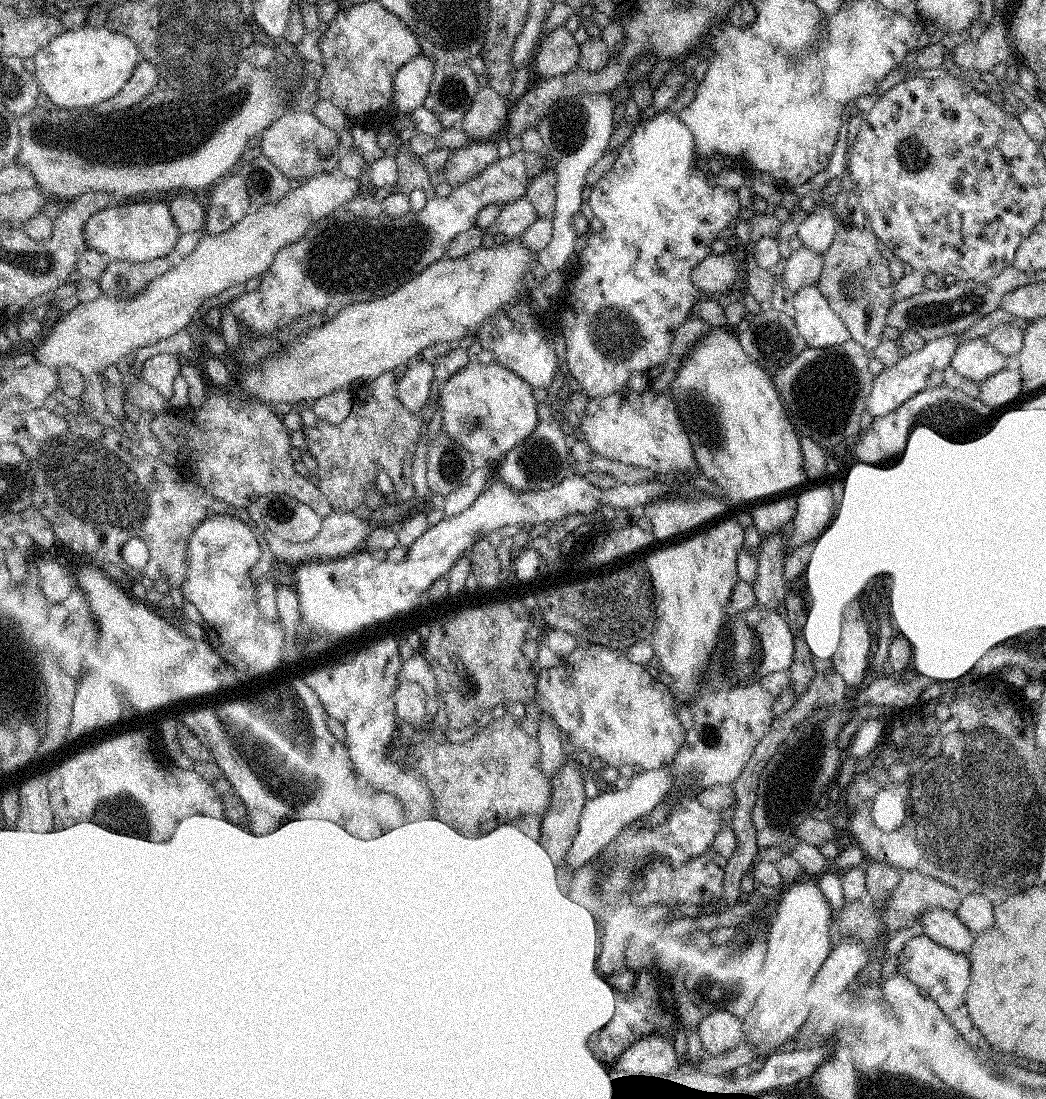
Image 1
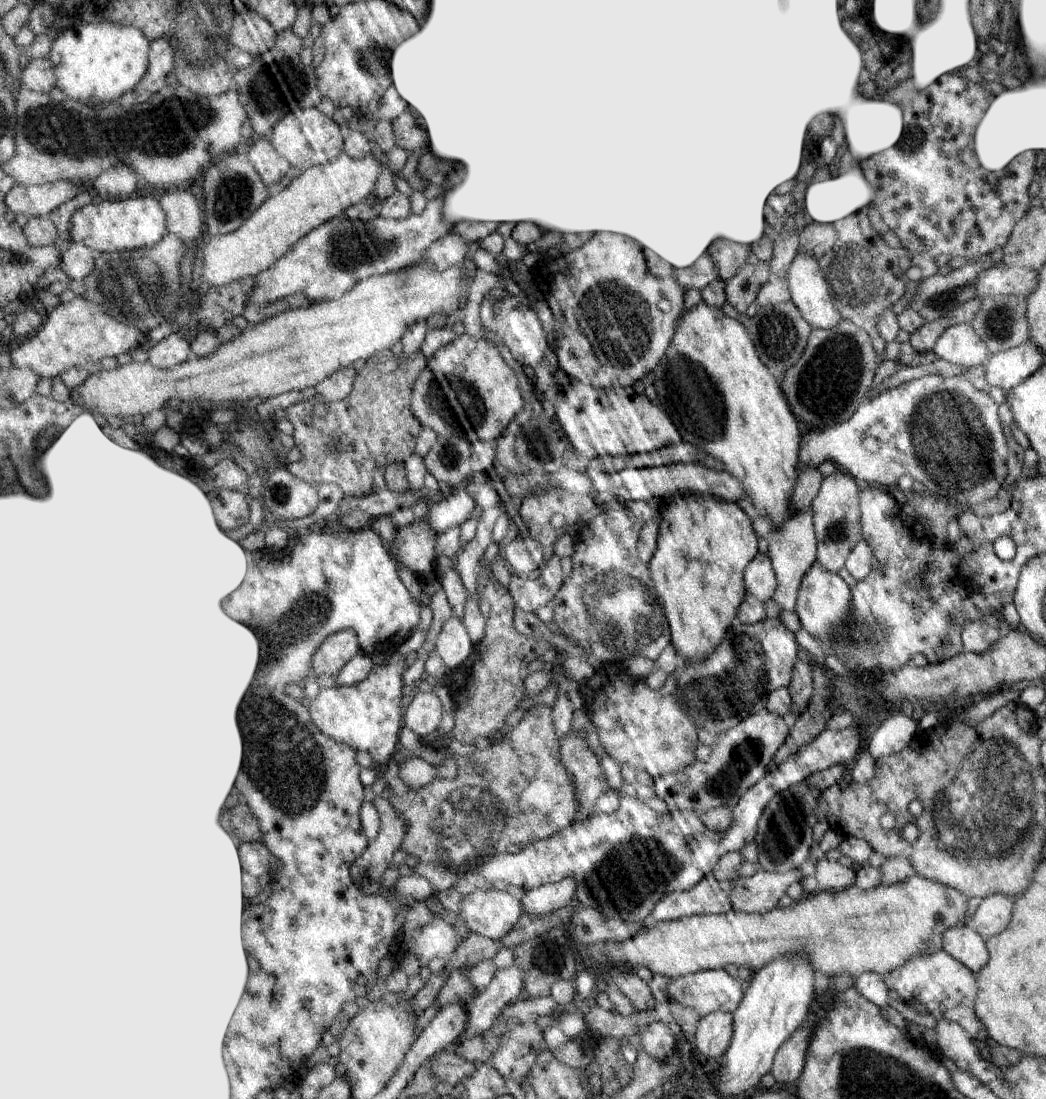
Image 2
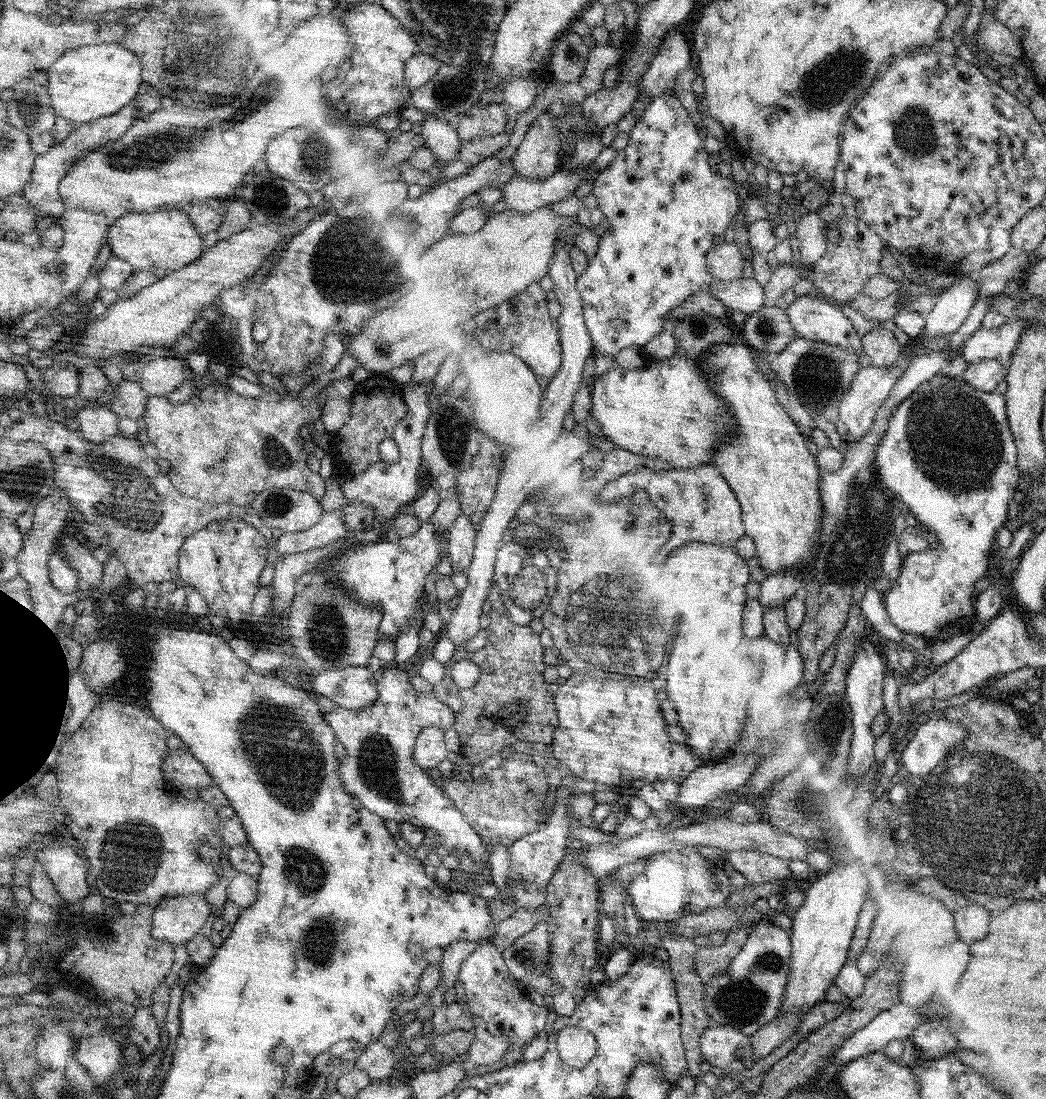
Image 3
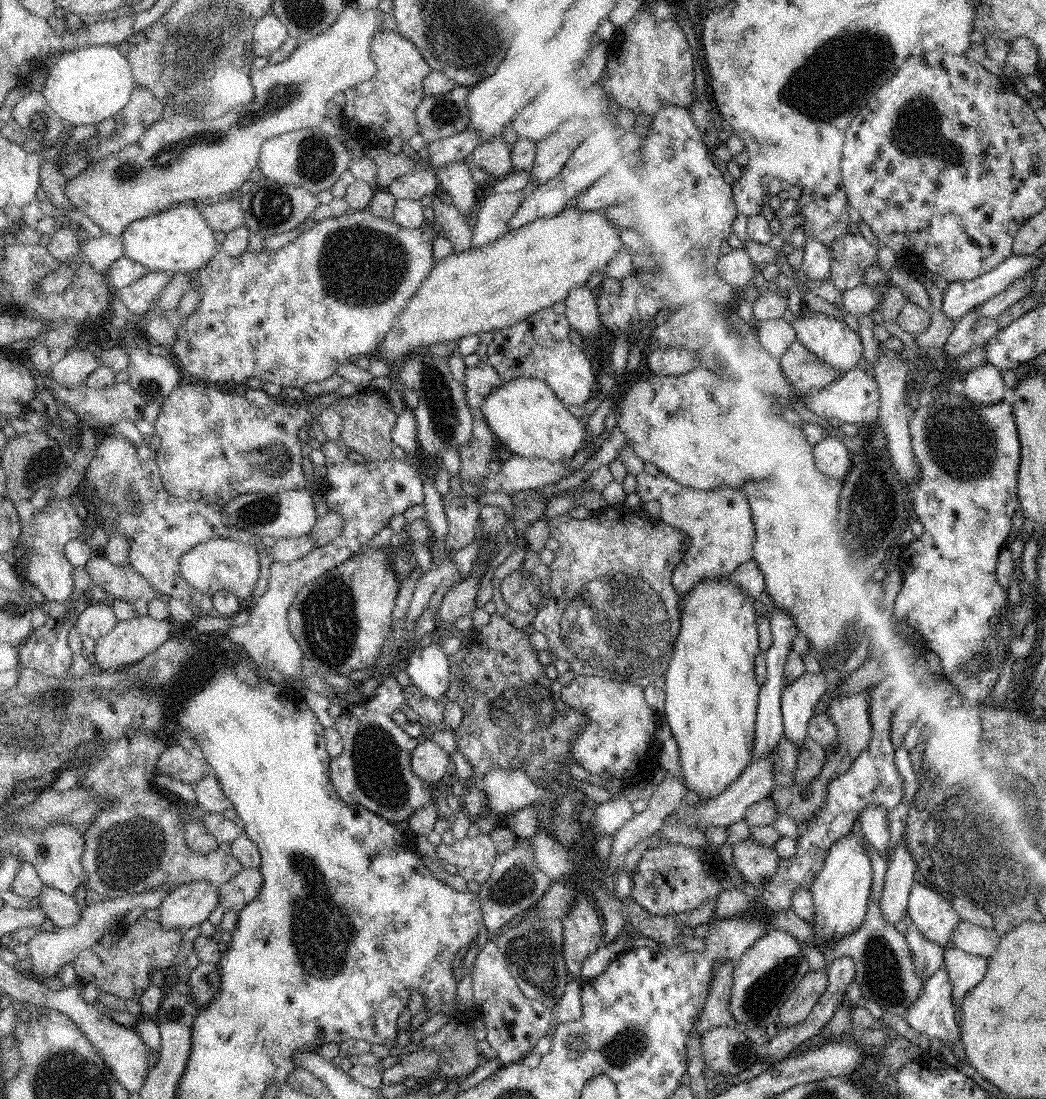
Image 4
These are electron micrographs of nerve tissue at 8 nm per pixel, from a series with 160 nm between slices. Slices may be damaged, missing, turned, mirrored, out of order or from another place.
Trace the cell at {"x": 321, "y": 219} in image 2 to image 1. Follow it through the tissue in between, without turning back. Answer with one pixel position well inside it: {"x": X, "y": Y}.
{"x": 99, "y": 334}

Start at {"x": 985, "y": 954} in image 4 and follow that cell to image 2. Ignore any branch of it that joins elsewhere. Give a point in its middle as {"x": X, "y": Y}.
{"x": 994, "y": 914}

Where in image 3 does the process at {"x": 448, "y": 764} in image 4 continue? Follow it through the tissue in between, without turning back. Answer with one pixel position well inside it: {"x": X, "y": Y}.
{"x": 431, "y": 748}

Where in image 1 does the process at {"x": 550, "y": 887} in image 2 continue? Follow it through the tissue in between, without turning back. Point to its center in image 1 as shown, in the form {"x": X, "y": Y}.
{"x": 604, "y": 816}

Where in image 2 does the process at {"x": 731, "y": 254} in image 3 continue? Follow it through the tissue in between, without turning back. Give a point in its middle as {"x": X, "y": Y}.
{"x": 696, "y": 269}

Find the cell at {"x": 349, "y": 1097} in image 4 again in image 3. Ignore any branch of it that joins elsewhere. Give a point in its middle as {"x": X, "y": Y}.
{"x": 382, "y": 1096}

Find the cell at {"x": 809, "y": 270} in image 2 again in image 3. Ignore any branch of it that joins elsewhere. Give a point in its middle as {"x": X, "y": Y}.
{"x": 816, "y": 319}

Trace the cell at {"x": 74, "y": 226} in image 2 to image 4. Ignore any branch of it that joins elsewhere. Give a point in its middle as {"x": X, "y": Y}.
{"x": 180, "y": 240}

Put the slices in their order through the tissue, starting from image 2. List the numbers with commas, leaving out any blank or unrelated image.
2, 1, 3, 4

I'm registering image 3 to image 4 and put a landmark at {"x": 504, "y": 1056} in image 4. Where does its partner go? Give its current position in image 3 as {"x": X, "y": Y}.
{"x": 505, "y": 1057}

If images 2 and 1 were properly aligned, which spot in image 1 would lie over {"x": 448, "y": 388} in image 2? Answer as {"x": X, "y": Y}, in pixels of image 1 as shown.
{"x": 449, "y": 403}

